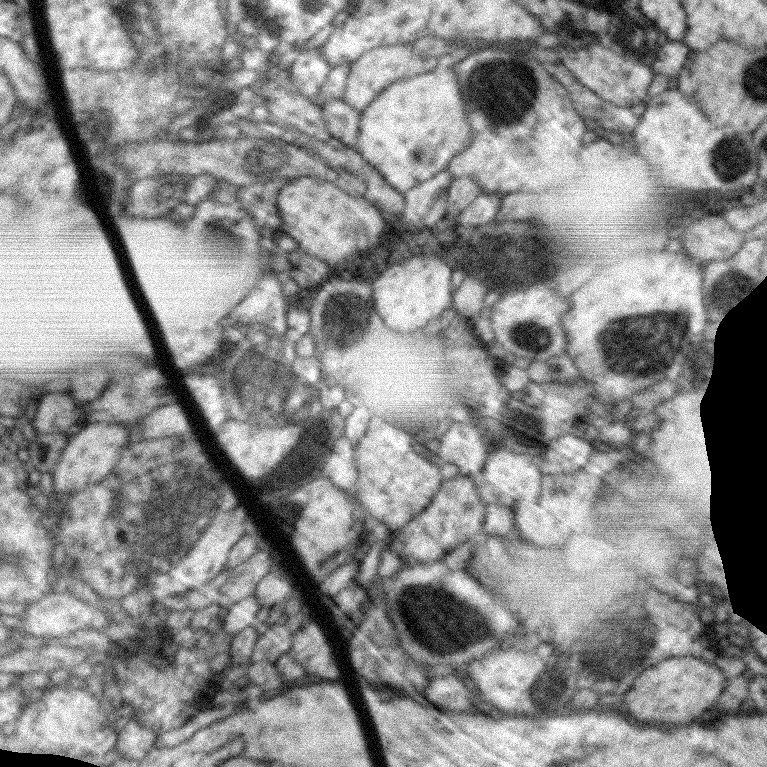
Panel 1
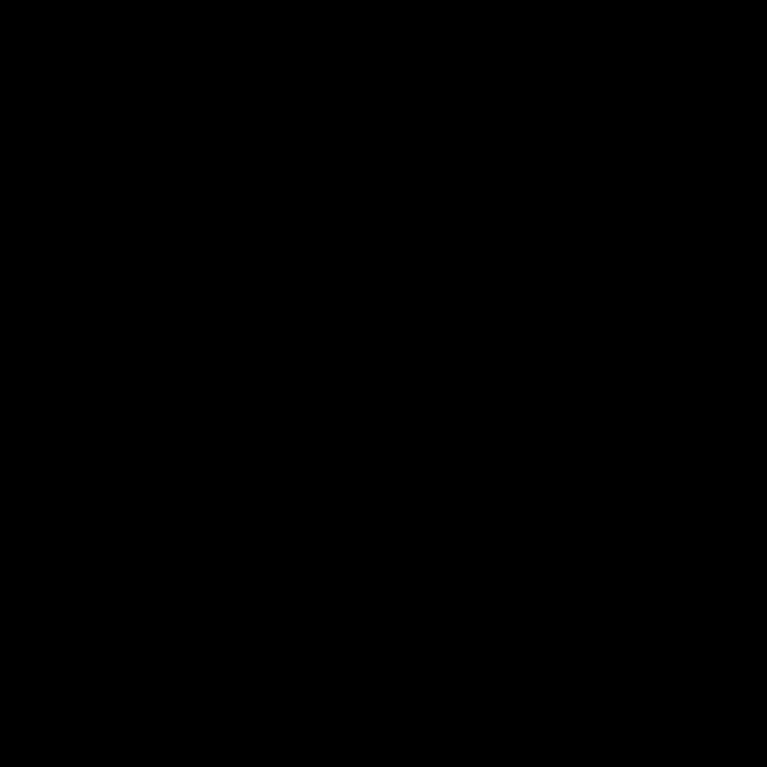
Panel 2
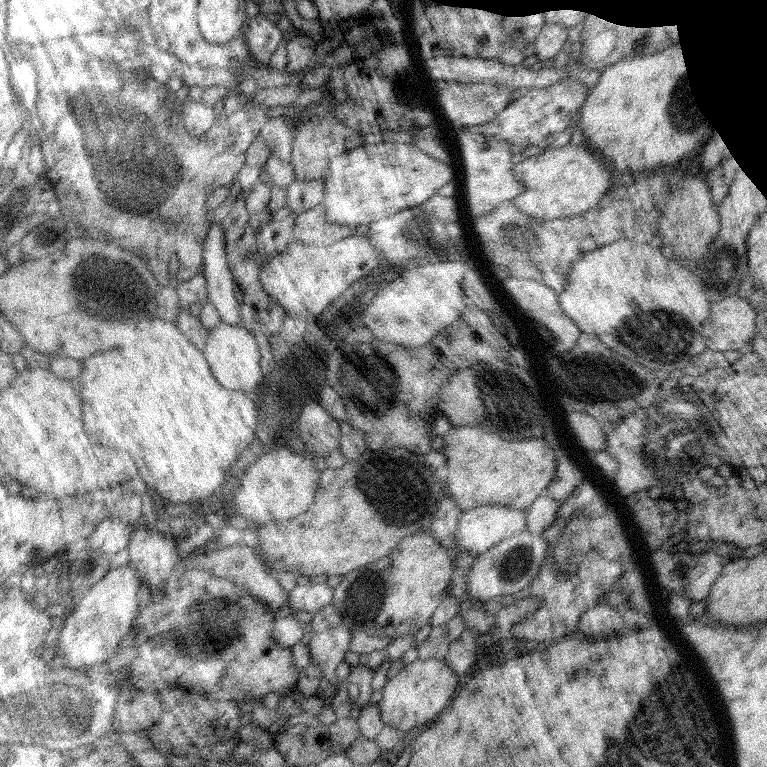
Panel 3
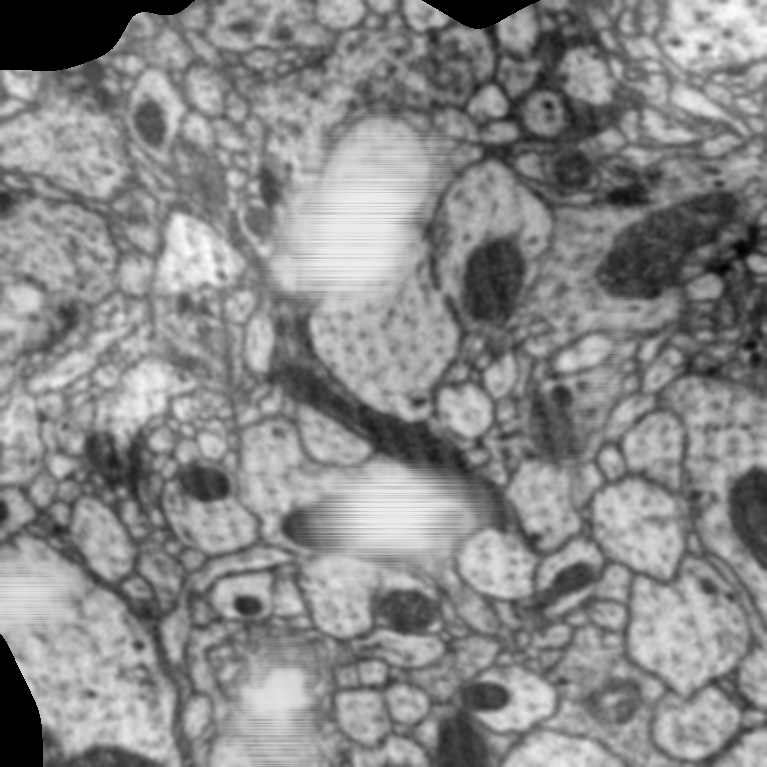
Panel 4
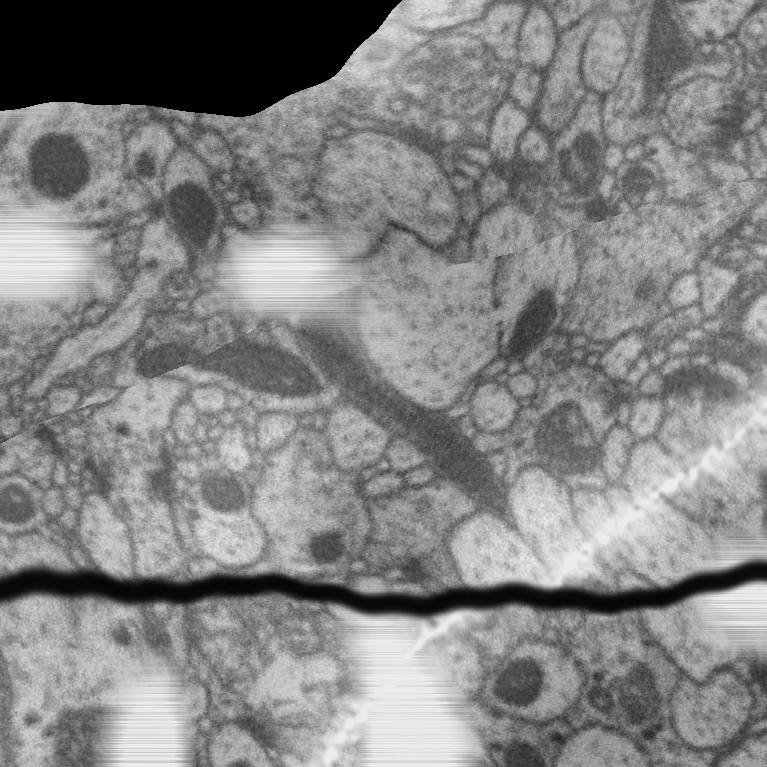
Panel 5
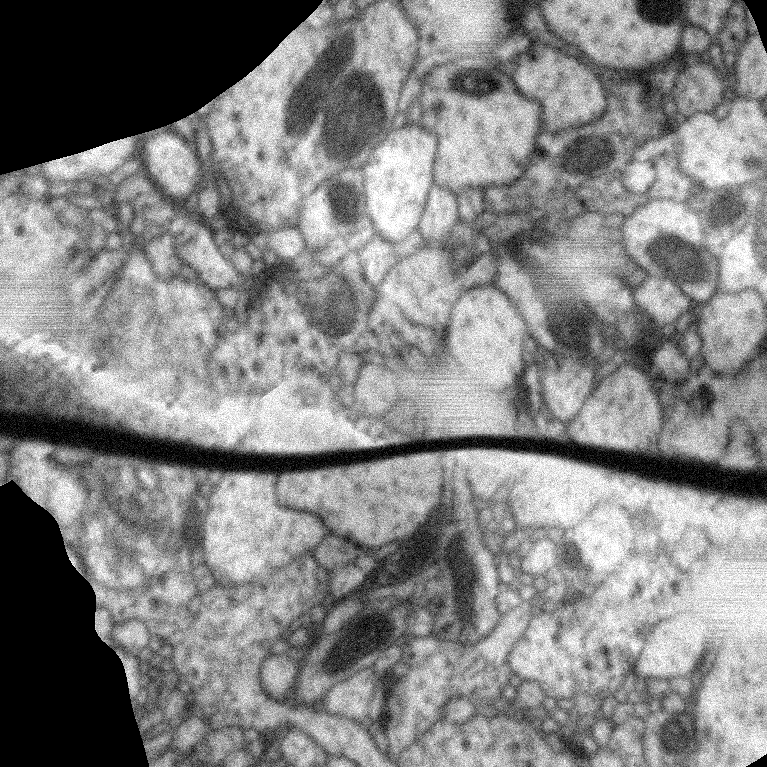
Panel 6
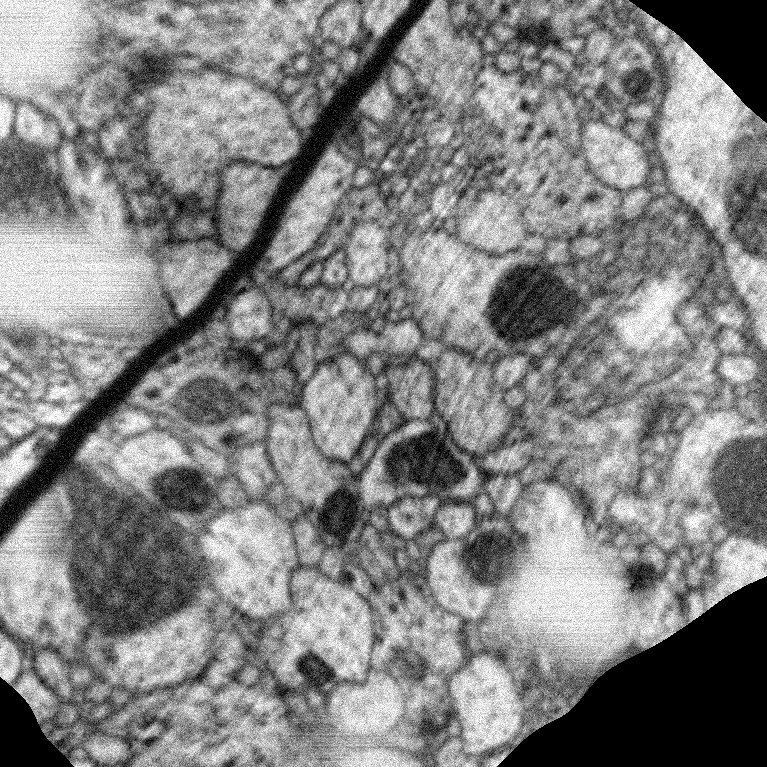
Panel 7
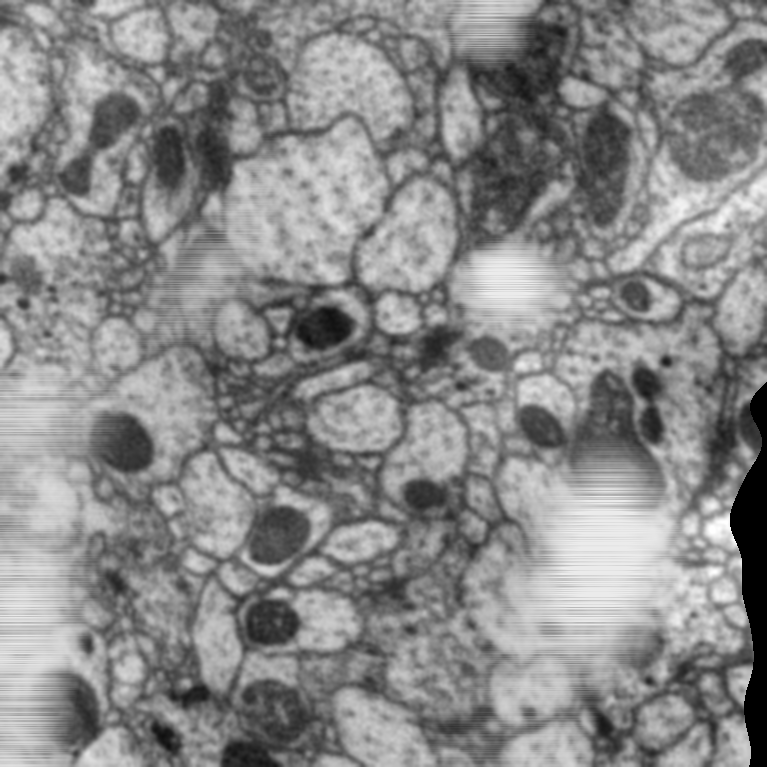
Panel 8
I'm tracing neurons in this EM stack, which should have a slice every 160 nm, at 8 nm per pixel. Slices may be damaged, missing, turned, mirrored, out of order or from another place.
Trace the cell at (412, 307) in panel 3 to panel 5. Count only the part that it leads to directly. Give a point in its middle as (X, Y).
(499, 568)

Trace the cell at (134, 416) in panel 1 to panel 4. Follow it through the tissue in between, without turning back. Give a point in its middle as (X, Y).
(237, 308)

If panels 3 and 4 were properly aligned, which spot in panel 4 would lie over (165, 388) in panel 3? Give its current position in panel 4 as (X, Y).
(410, 318)

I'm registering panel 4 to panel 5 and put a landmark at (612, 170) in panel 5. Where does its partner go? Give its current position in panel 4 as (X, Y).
(618, 174)

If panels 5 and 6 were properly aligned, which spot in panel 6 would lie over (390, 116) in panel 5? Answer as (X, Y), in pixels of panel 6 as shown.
(174, 555)

